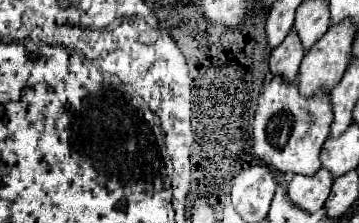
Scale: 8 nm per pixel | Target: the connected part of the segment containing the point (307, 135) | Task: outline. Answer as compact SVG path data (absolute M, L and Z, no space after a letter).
M273 77L265 85L255 111L253 153L281 173L315 175L321 169L319 151L329 137L331 121L329 95L319 91L313 99L305 99L299 95L297 83L285 83L281 77Z

